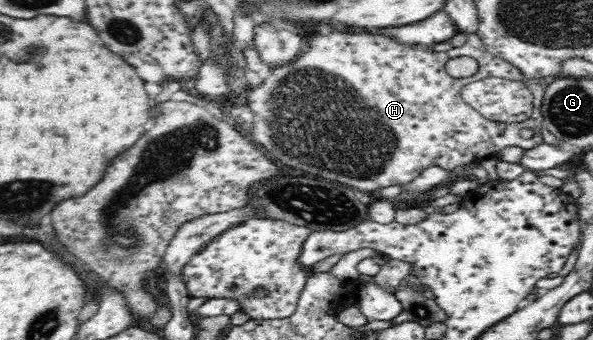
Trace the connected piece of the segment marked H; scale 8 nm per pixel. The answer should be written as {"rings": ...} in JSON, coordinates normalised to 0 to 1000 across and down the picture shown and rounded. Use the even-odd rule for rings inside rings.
{"rings":[[[558,85],[555,97],[548,97],[548,91],[523,97],[514,88],[511,91],[511,109],[514,121],[518,121],[518,144],[511,144],[491,185],[460,194],[457,203],[452,203],[450,212],[442,215],[442,250],[432,259],[423,256],[413,271],[415,312],[420,315],[425,329],[417,341],[418,362],[423,362],[423,415],[430,415],[428,424],[438,432],[438,438],[445,435],[447,447],[450,444],[460,468],[472,474],[477,485],[491,491],[494,500],[501,497],[504,503],[514,503],[514,509],[528,509],[528,515],[558,526],[582,541],[583,547],[595,547],[607,571],[614,565],[626,568],[634,556],[646,559],[648,550],[666,541],[698,538],[702,521],[707,521],[708,509],[717,494],[728,488],[761,497],[779,482],[808,479],[820,465],[841,453],[852,432],[877,432],[887,441],[917,421],[916,341],[909,309],[916,303],[916,288],[919,288],[919,259],[907,259],[909,285],[901,300],[899,338],[874,368],[845,365],[843,359],[821,350],[815,335],[781,297],[777,288],[777,262],[781,262],[788,244],[808,238],[808,232],[815,232],[816,226],[828,226],[828,221],[831,221],[831,226],[850,226],[850,232],[889,241],[868,194],[852,182],[843,165],[820,150],[816,126],[804,100],[791,100],[788,106],[789,121],[781,138],[762,141],[752,156],[737,156],[732,150],[720,150],[717,141],[685,138],[676,132],[676,126],[666,126],[653,109],[634,103],[626,94],[592,91],[590,97],[590,91],[565,91]],[[779,165],[794,168],[808,194],[798,221],[781,226],[781,232],[767,232],[752,212],[752,191],[757,174]],[[882,379],[895,379],[895,385],[899,385],[897,403],[882,403],[882,397],[879,397]]]}

